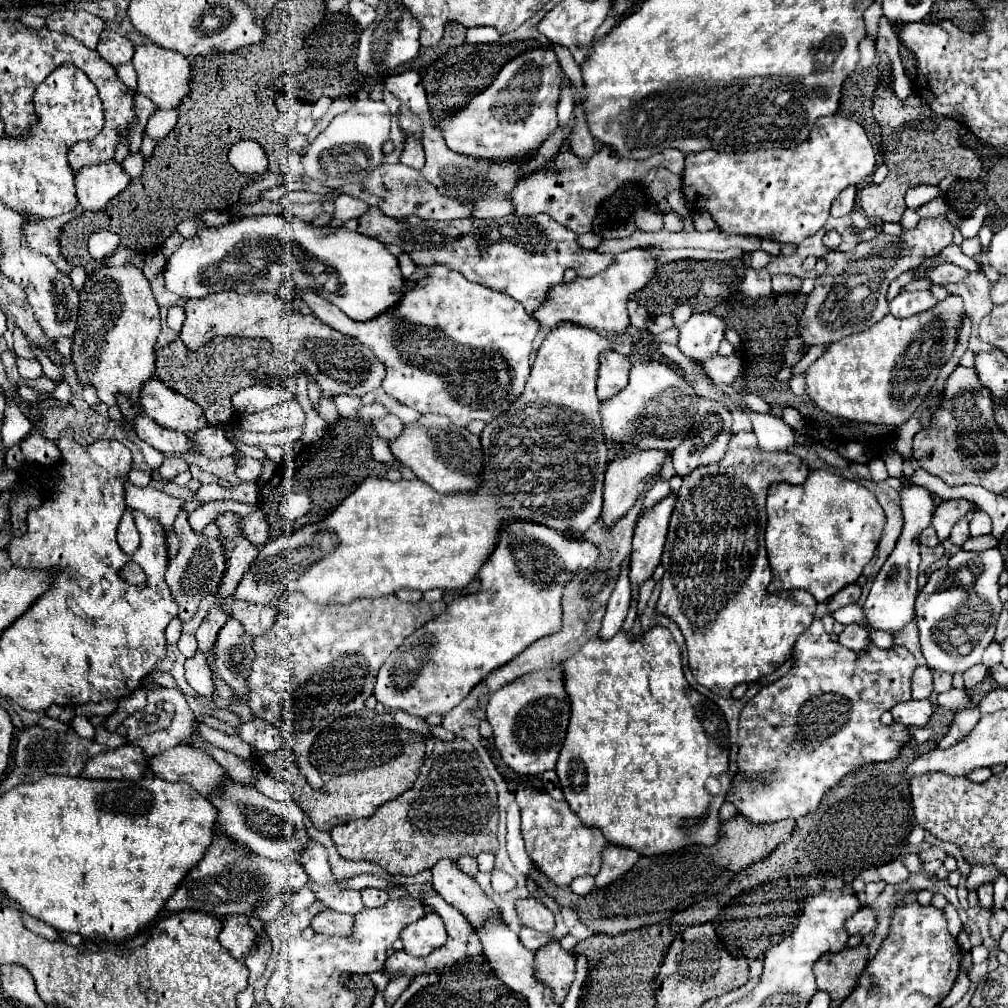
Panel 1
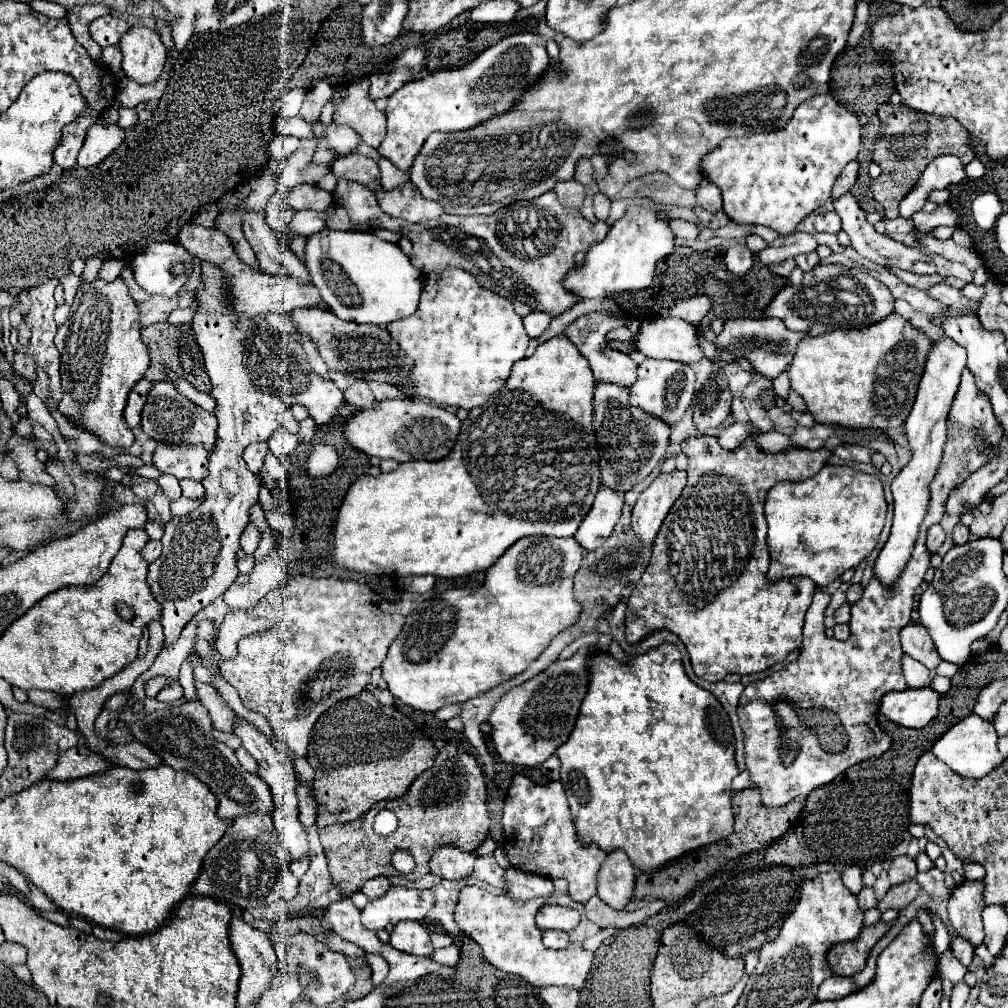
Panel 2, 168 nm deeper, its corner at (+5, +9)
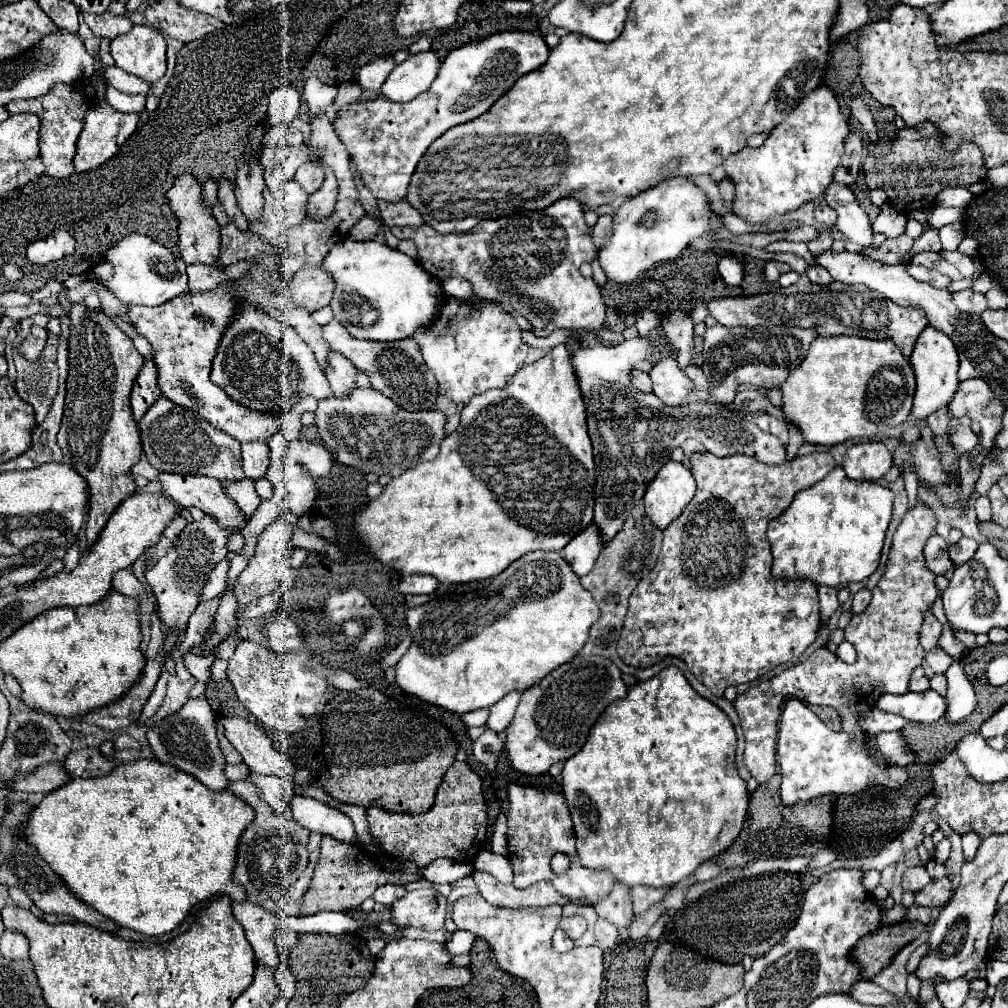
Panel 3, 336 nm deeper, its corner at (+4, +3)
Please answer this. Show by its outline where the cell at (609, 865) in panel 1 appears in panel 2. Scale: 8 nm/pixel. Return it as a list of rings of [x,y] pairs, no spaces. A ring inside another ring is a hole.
[[[623,850],[609,852],[599,870],[597,896],[615,910],[623,910],[633,896],[635,868]]]

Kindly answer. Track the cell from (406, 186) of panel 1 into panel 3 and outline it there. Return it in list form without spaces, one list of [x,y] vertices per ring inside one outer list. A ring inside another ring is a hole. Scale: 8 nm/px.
[[[406,200],[400,202],[378,202],[380,216],[384,218],[384,226],[424,226],[422,214],[410,206]]]

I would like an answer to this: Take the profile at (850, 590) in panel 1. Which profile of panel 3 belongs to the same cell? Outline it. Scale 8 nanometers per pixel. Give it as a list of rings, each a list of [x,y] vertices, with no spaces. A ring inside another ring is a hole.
[[[868,588],[858,590],[858,592],[854,594],[854,598],[852,598],[852,612],[854,612],[854,614],[864,612],[866,606],[868,606],[868,602],[870,602],[870,590],[868,590]]]

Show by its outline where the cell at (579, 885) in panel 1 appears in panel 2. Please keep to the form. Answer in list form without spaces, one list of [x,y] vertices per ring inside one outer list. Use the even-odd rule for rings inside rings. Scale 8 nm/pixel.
[[[555,880],[555,890],[549,898],[535,898],[527,902],[511,902],[509,898],[495,896],[477,886],[467,886],[460,892],[455,908],[455,922],[463,934],[473,938],[481,948],[483,956],[501,972],[517,974],[531,986],[567,986],[583,990],[593,964],[593,952],[585,950],[583,944],[569,944],[563,950],[549,950],[541,942],[541,930],[535,924],[535,914],[551,900],[567,894],[567,882]]]

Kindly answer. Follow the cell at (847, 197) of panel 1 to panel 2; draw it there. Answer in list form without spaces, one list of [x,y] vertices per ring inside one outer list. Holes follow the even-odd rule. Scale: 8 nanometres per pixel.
[[[851,160],[843,168],[843,172],[839,174],[839,178],[833,184],[833,198],[839,198],[839,196],[843,196],[845,192],[849,192],[853,188],[853,184],[857,182],[857,170],[859,170],[859,162],[857,160]]]

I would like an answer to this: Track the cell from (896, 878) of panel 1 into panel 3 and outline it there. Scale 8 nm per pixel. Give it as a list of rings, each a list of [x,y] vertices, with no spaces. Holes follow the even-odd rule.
[[[912,866],[912,868],[906,868],[904,876],[902,876],[902,890],[910,890],[910,892],[916,892],[916,890],[922,890],[932,878],[928,876],[926,868],[922,866]]]

